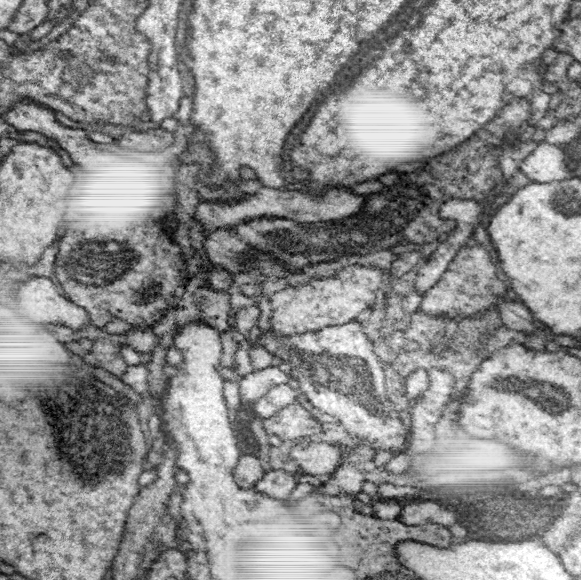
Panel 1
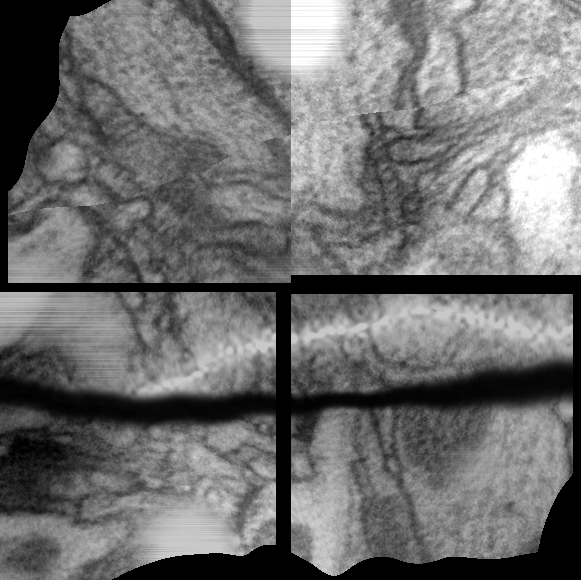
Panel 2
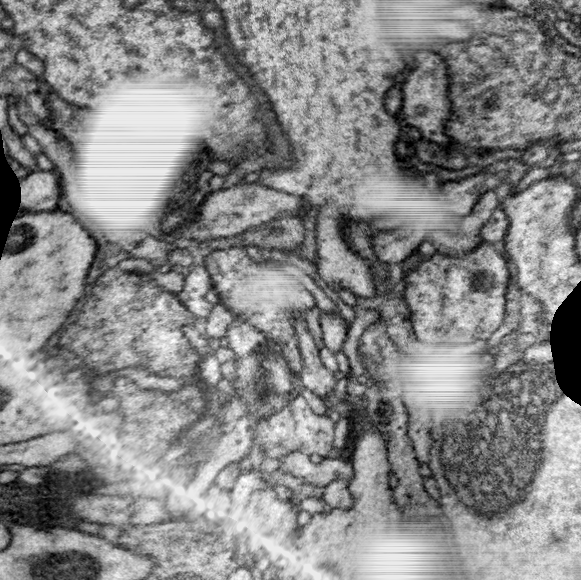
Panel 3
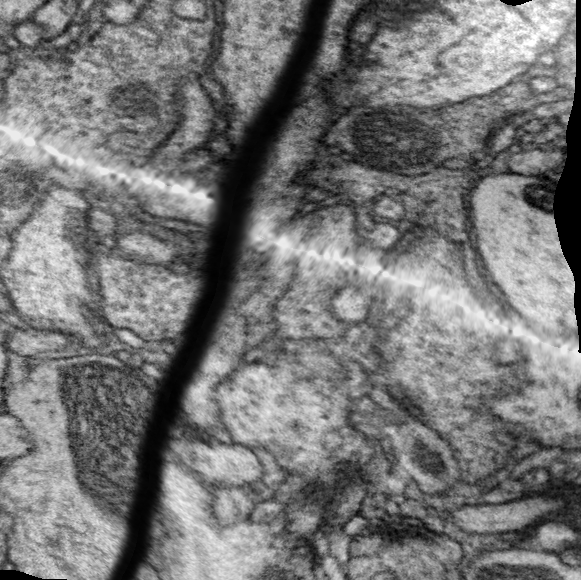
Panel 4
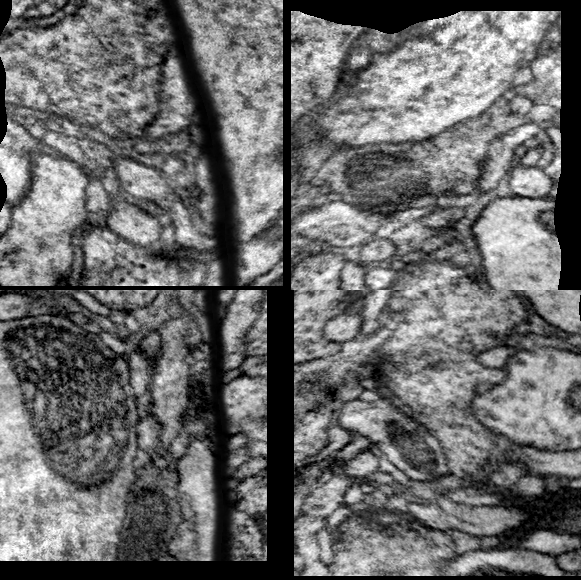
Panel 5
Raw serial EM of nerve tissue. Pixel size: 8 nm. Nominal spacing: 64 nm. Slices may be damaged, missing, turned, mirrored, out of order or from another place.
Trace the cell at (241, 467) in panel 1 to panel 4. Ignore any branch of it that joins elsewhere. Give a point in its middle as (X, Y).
(232, 507)

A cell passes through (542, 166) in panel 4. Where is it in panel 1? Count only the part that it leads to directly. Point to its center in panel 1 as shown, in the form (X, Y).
(548, 164)

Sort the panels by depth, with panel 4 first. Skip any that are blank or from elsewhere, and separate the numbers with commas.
4, 5, 3, 2, 1

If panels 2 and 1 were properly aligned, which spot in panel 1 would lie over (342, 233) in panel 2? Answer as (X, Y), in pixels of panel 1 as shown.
(222, 218)

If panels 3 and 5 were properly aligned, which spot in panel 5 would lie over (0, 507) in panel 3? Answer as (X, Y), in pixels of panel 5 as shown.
(567, 530)

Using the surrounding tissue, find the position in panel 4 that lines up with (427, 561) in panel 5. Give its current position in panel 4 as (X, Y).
(433, 565)

